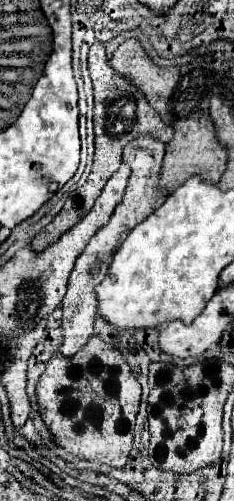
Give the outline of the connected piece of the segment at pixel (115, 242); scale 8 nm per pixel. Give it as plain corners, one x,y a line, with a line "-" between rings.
147,134
137,136
135,140
131,140
125,146
123,160
131,166
131,178
129,178
125,196
119,202
119,206
115,208
111,220
91,238
91,242
79,254
77,262
75,262
75,268
73,268
73,272
69,276
67,294
63,298
63,324
61,324
61,328
63,328
61,354
65,354
65,356
73,356
79,348
83,348
87,344
89,336
93,334
93,322
95,322
95,316
97,316
95,288
105,278
105,274
109,270
109,264
113,262
113,254
123,244
125,236
139,222
143,222
155,208
159,208
163,204
163,200
169,196
167,190
159,184
159,170
161,170
163,154
165,154
165,144
159,138
147,136

